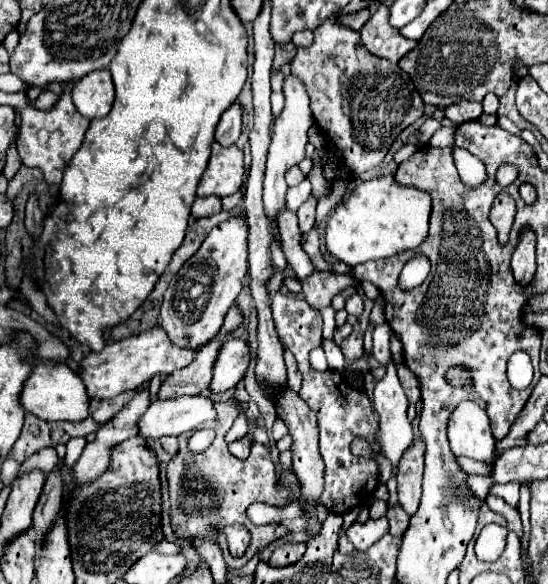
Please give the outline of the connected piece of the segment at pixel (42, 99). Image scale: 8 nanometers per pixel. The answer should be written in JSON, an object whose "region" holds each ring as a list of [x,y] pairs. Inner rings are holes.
{"region":[[[42,90],[39,96],[34,100],[28,100],[28,104],[41,110],[51,109],[58,100],[58,95],[47,90]]]}

